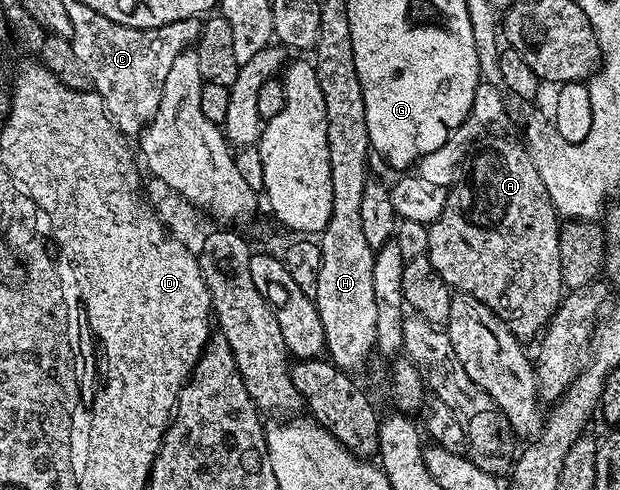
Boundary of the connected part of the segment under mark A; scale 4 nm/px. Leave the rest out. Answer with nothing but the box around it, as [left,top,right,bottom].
[425,133,564,341]

